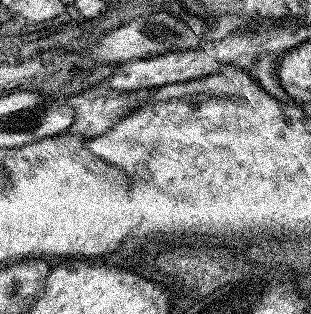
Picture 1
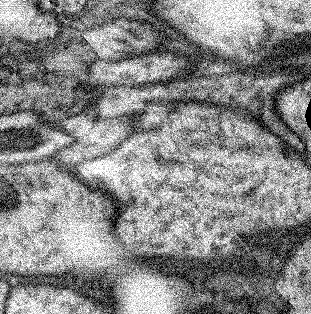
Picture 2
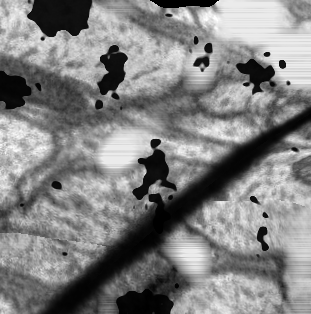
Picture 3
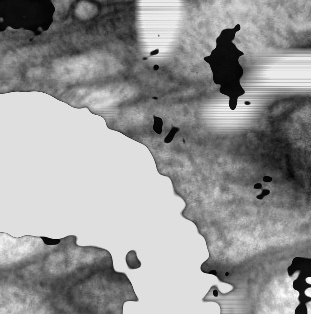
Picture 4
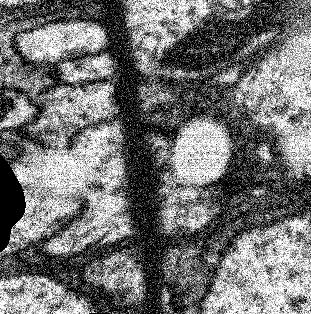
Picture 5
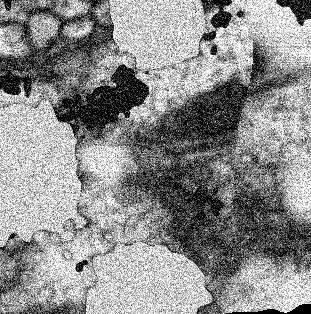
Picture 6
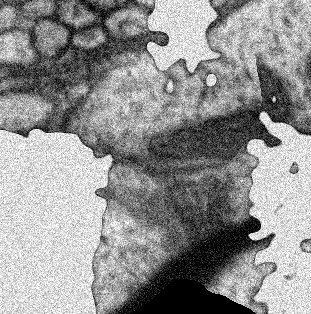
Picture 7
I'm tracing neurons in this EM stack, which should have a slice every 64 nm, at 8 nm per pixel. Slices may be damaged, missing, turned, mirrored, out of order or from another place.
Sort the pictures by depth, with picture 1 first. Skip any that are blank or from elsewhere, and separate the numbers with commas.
1, 2, 3, 4, 5, 6, 7

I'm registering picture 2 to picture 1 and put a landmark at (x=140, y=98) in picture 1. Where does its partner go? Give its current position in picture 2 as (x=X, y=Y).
(x=142, y=118)

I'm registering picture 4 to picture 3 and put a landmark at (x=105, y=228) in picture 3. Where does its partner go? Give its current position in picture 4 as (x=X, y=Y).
(x=242, y=190)

